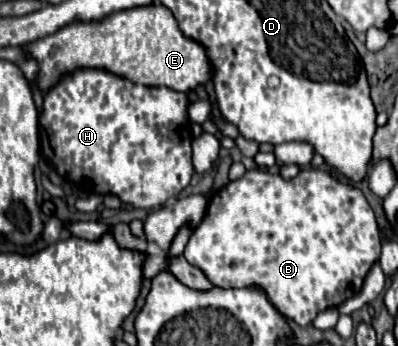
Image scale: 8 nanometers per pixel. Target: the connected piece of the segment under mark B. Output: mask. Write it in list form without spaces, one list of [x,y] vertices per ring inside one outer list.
[[[313,168],[301,170],[293,180],[249,170],[243,178],[229,182],[209,198],[207,212],[189,236],[183,256],[215,286],[261,286],[283,316],[299,326],[307,326],[319,312],[339,306],[361,290],[367,272],[381,256],[381,238],[371,206],[361,190],[351,184],[339,182],[331,174]]]

